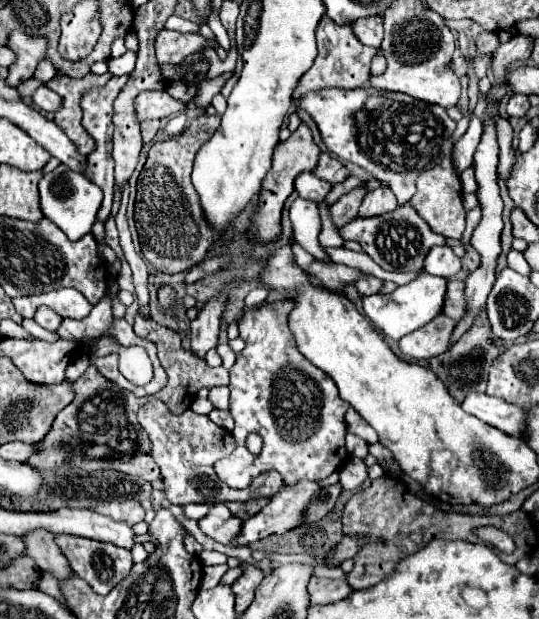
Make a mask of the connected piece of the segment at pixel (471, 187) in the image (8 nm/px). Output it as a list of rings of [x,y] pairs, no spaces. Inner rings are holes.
[[[466,169],[462,175],[460,175],[460,183],[462,183],[462,193],[468,195],[468,193],[476,193],[478,185],[476,185],[476,179],[474,179],[474,169]]]

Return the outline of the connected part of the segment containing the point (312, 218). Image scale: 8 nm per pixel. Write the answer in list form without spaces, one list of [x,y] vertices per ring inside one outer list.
[[[294,199],[290,205],[290,221],[294,229],[294,239],[316,259],[328,259],[328,255],[322,251],[318,243],[320,233],[320,213],[314,201],[308,199]]]

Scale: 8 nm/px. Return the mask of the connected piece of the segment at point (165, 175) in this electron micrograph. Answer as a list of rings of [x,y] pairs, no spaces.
[[[200,115],[190,121],[178,137],[154,143],[148,151],[146,165],[138,177],[136,195],[136,229],[140,235],[140,247],[144,259],[162,273],[178,273],[200,263],[206,257],[206,249],[214,243],[214,233],[202,217],[200,197],[192,187],[190,173],[196,151],[218,129],[220,115]]]

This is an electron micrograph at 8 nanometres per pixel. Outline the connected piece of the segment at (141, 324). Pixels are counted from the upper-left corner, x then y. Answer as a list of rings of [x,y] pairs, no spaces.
[[[140,313],[136,315],[136,323],[134,323],[134,331],[144,337],[144,339],[150,339],[156,347],[158,347],[158,359],[164,367],[164,371],[168,373],[168,385],[156,395],[156,399],[164,401],[174,413],[184,413],[186,409],[190,409],[192,401],[194,401],[194,395],[206,387],[206,389],[212,389],[216,385],[228,385],[228,371],[224,367],[216,367],[212,369],[204,359],[200,359],[198,355],[190,353],[190,351],[184,351],[182,345],[180,345],[180,335],[178,333],[162,333],[162,327],[152,321],[152,319],[146,319],[142,317]]]

